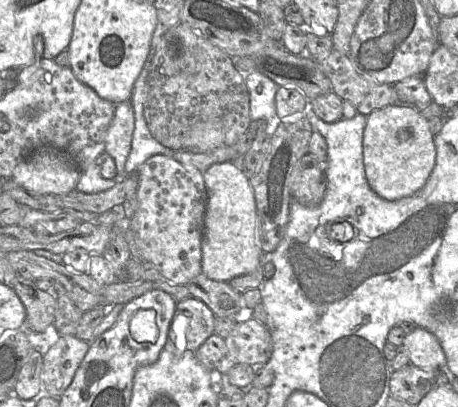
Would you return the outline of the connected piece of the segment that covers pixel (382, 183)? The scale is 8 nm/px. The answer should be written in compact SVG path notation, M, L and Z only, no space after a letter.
M387 105L373 111L364 129L363 159L368 184L377 195L389 201L413 195L423 188L435 166L429 121L414 107Z

